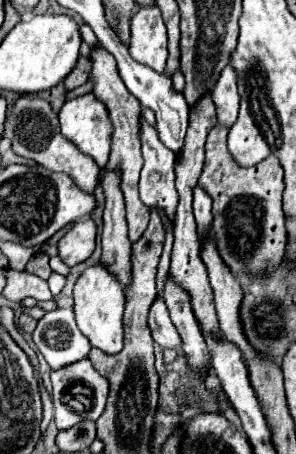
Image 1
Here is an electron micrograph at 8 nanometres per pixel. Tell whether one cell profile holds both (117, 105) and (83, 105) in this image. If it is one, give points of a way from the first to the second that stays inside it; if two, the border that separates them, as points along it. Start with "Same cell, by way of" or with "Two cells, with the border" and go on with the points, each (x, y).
Two cells, with the border (93, 93), (98, 100), (105, 104), (109, 112), (109, 121), (112, 121), (113, 124), (111, 152), (105, 169)

